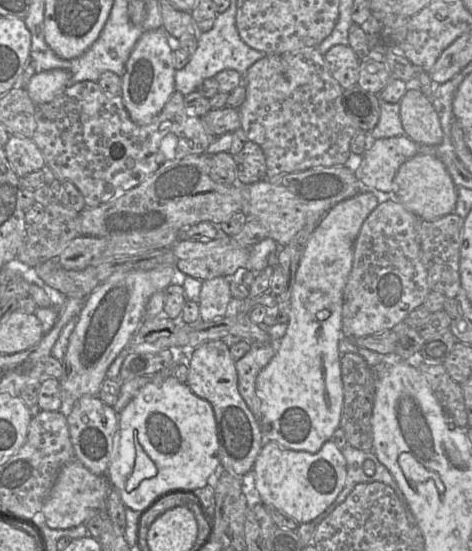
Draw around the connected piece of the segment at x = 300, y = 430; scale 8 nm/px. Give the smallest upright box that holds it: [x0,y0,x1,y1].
[256,189,378,454]

